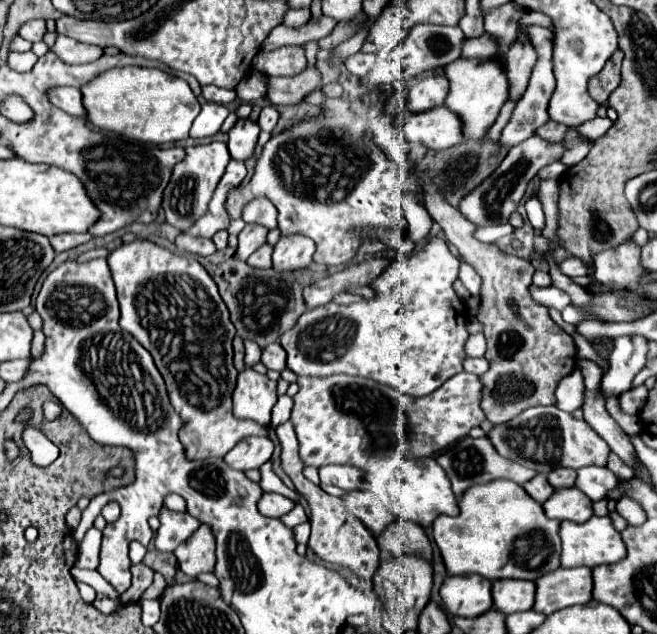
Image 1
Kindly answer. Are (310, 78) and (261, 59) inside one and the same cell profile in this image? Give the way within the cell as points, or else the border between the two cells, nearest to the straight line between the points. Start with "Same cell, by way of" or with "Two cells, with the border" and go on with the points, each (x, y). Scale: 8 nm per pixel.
Two cells, with the border (268, 76), (278, 77), (299, 75), (299, 73), (302, 73), (305, 70), (305, 67), (308, 64)

